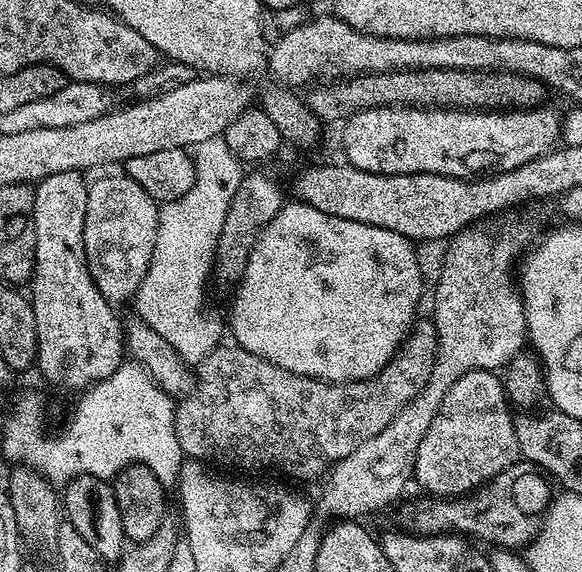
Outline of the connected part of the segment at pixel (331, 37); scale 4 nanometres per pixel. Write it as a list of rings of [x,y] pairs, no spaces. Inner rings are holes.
[[[328,16],[328,18],[315,18],[312,22],[307,22],[304,26],[299,26],[296,30],[291,30],[279,43],[272,45],[269,50],[269,70],[276,74],[278,81],[288,88],[299,88],[302,82],[307,82],[314,76],[318,70],[323,70],[326,66],[336,66],[339,70],[347,70],[343,72],[385,72],[386,70],[428,70],[429,68],[461,68],[462,70],[492,70],[502,69],[507,70],[507,54],[503,54],[503,58],[499,58],[499,62],[475,62],[475,50],[471,50],[471,42],[459,42],[455,37],[455,42],[440,42],[438,38],[382,38],[376,34],[364,34],[361,30],[355,30],[349,24],[345,24],[340,18]]]

